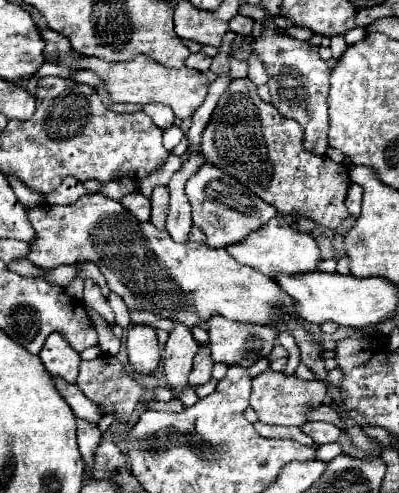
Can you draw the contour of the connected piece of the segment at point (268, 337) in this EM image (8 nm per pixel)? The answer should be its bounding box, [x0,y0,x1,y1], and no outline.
[207,316,277,366]

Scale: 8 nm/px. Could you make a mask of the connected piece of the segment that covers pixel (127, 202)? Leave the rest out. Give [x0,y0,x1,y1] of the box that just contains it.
[121,192,151,222]

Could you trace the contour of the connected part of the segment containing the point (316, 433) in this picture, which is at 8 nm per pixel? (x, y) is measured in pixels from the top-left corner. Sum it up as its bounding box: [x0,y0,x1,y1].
[301,422,341,446]

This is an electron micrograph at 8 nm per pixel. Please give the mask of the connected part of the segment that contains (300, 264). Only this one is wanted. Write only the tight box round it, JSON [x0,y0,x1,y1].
[227,216,323,278]

